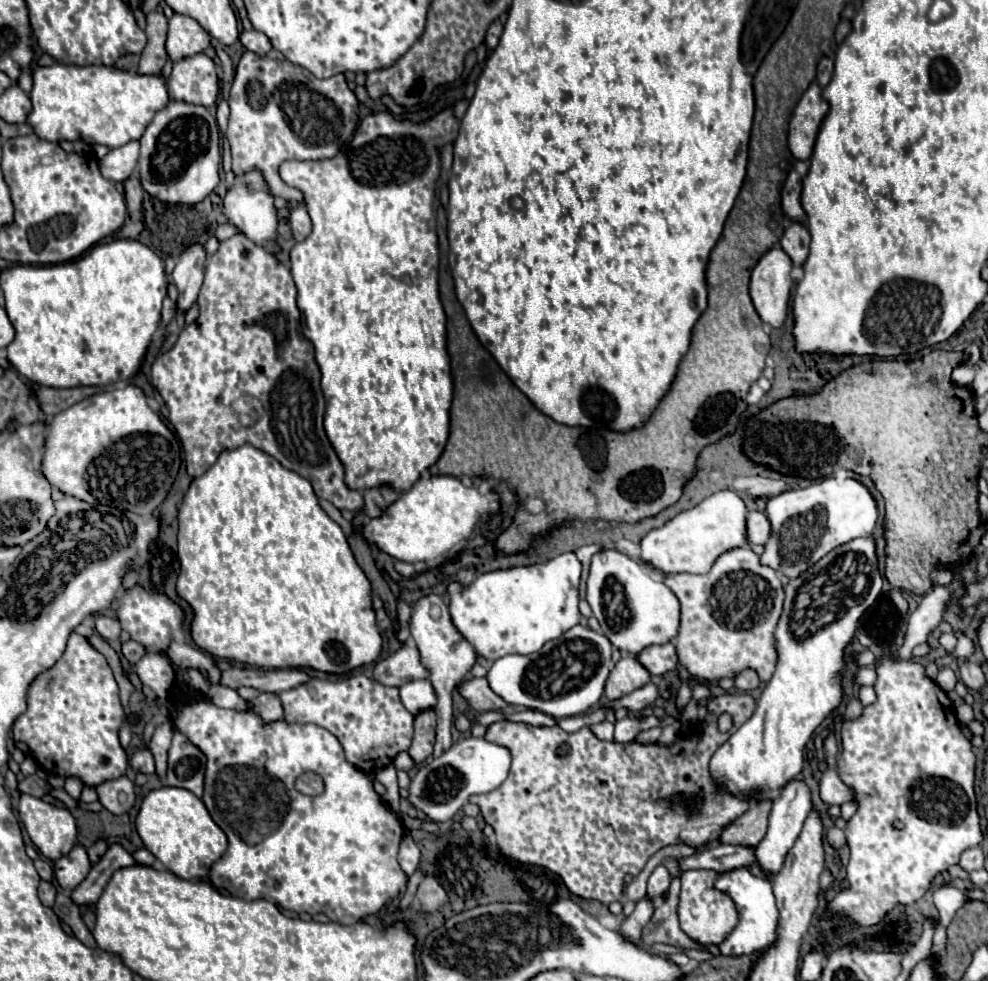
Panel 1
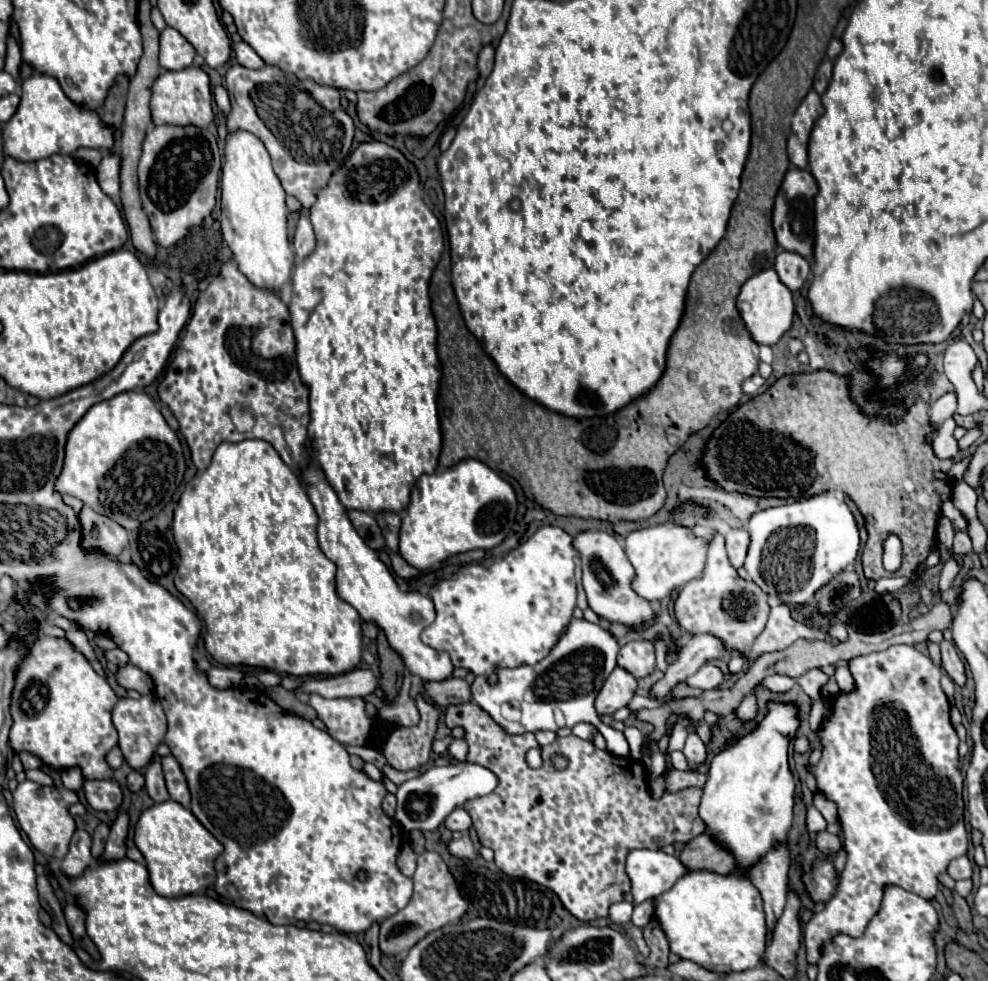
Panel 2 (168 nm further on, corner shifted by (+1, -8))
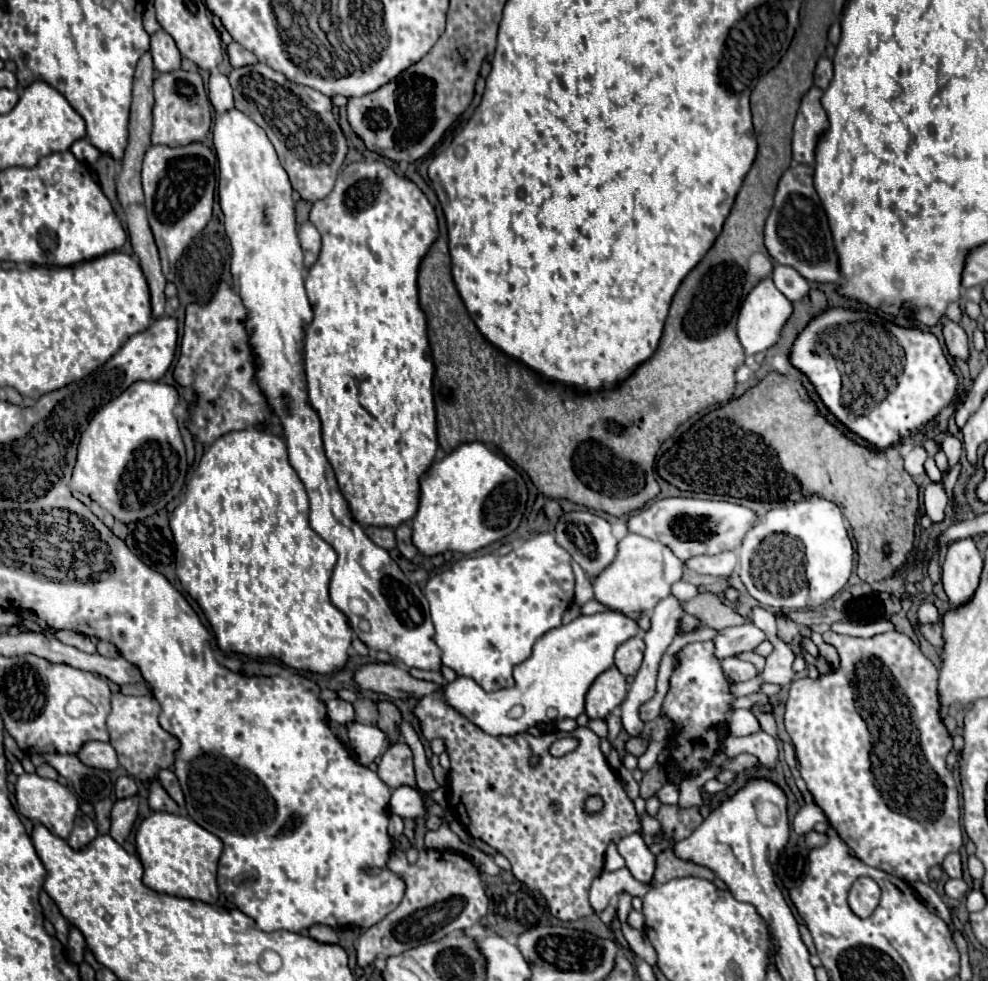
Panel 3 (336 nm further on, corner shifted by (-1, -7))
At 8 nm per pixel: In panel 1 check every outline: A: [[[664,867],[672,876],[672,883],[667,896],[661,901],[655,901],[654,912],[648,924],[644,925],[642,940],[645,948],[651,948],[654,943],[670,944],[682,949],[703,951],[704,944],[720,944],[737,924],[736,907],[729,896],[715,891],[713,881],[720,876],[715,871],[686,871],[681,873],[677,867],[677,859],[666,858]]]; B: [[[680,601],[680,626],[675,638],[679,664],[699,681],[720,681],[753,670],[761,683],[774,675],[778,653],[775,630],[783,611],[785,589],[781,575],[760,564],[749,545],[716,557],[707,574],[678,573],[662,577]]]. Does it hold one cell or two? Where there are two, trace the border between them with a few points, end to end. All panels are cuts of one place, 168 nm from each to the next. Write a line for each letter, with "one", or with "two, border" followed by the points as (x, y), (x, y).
A: two, border (681, 873), (679, 876), (680, 890), (677, 903), (679, 927), (701, 945)
B: one

